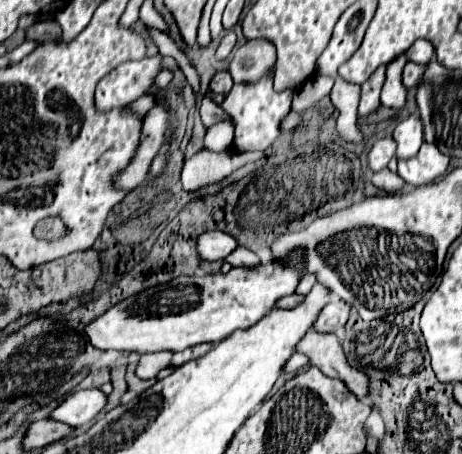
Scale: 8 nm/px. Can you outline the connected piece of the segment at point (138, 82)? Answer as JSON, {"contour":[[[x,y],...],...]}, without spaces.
{"contour":[[[145,57],[141,61],[125,61],[109,71],[97,85],[95,105],[101,111],[127,105],[151,89],[157,73],[161,71],[161,57]]]}

